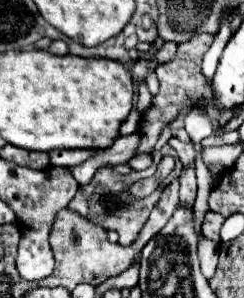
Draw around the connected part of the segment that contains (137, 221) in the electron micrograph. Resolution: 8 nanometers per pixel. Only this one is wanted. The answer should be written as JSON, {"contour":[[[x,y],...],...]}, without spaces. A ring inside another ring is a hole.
{"contour":[[[167,144],[167,146],[163,146],[163,148],[153,156],[153,164],[151,164],[147,170],[131,170],[131,174],[127,174],[127,176],[117,174],[117,172],[107,170],[107,168],[97,170],[97,172],[95,172],[95,176],[93,176],[93,180],[91,180],[91,184],[81,186],[81,188],[77,190],[77,194],[75,194],[75,198],[71,200],[69,208],[73,208],[75,212],[83,214],[83,216],[85,216],[85,218],[89,218],[89,220],[93,220],[95,224],[101,224],[105,230],[115,230],[115,232],[119,234],[119,238],[123,240],[123,246],[127,246],[127,244],[131,244],[131,242],[137,238],[137,234],[139,234],[139,230],[143,228],[145,220],[149,218],[149,214],[151,214],[153,206],[159,202],[159,196],[161,196],[163,188],[165,188],[173,178],[177,178],[177,176],[181,174],[181,170],[183,170],[183,166],[181,166],[181,162],[179,162],[179,158],[177,158],[177,152]],[[167,154],[175,156],[177,164],[175,164],[173,172],[165,178],[165,182],[163,182],[163,184],[159,184],[159,188],[157,188],[153,194],[149,194],[147,198],[141,198],[141,200],[131,198],[131,194],[129,194],[129,186],[131,186],[133,182],[141,180],[141,178],[153,176],[155,166],[157,166],[157,164],[159,164],[159,160],[161,160],[163,156],[167,156]]]}

